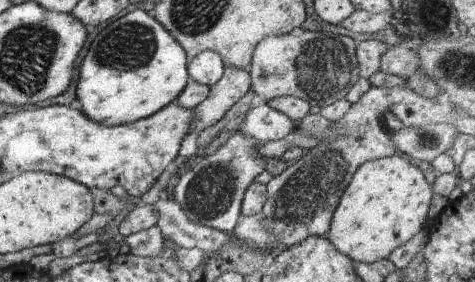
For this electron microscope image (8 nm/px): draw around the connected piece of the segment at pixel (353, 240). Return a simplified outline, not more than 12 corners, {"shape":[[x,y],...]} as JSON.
{"shape":[[396,153],[363,162],[328,229],[355,264],[422,229],[432,185]]}

